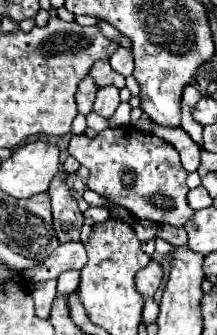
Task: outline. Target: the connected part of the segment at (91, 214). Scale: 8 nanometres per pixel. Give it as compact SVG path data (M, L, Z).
M89 207L85 213L83 213L83 223L85 225L95 225L95 223L101 223L105 219L109 219L109 211L105 207Z

